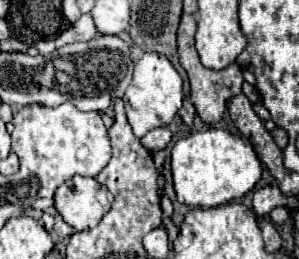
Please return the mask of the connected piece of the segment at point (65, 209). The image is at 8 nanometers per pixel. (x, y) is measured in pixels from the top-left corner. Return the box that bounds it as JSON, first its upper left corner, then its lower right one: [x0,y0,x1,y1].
[55,175,111,231]

